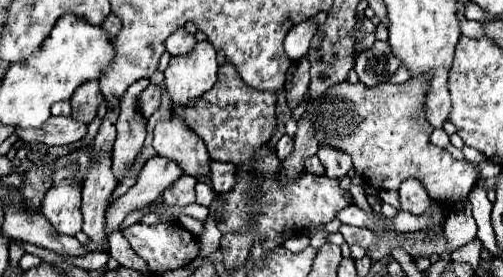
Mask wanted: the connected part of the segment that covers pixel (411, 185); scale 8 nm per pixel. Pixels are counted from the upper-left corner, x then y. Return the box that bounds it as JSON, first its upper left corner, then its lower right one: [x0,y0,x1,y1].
[400,179,432,215]

